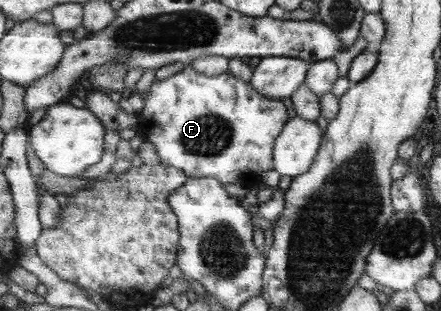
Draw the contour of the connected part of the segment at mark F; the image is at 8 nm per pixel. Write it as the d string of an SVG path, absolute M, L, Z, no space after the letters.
M192 64L186 65L180 72L171 77L160 81L155 80L143 96L143 104L144 107L139 113L140 119L142 119L142 125L144 125L141 130L146 135L146 141L151 142L155 147L161 164L180 168L189 178L216 178L223 184L241 183L251 189L258 187L258 185L262 183L262 175L264 175L266 171L272 171L272 169L275 169L275 146L280 134L283 133L288 121L290 121L290 113L288 113L287 105L284 104L282 100L272 99L267 96L260 95L260 93L256 91L250 82L247 81L247 83L245 83L245 81L236 79L236 77L230 73L218 76L203 75Z

